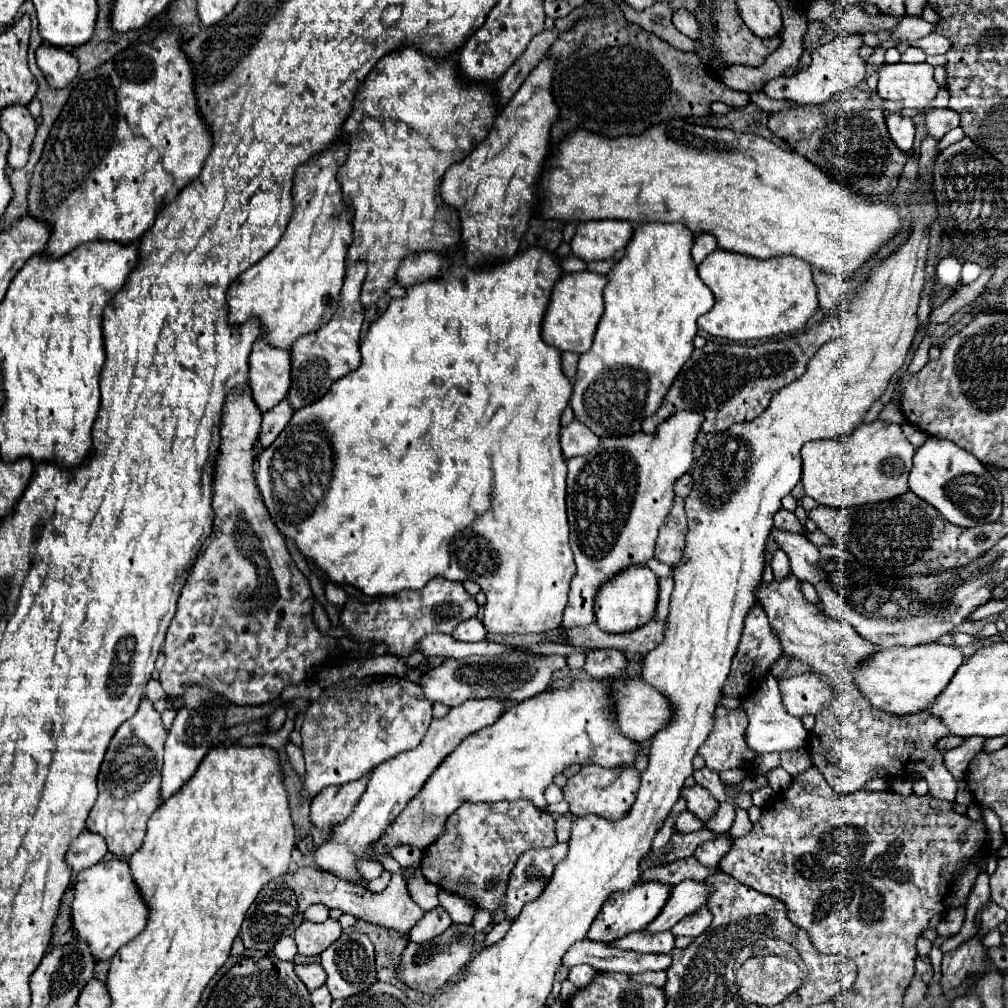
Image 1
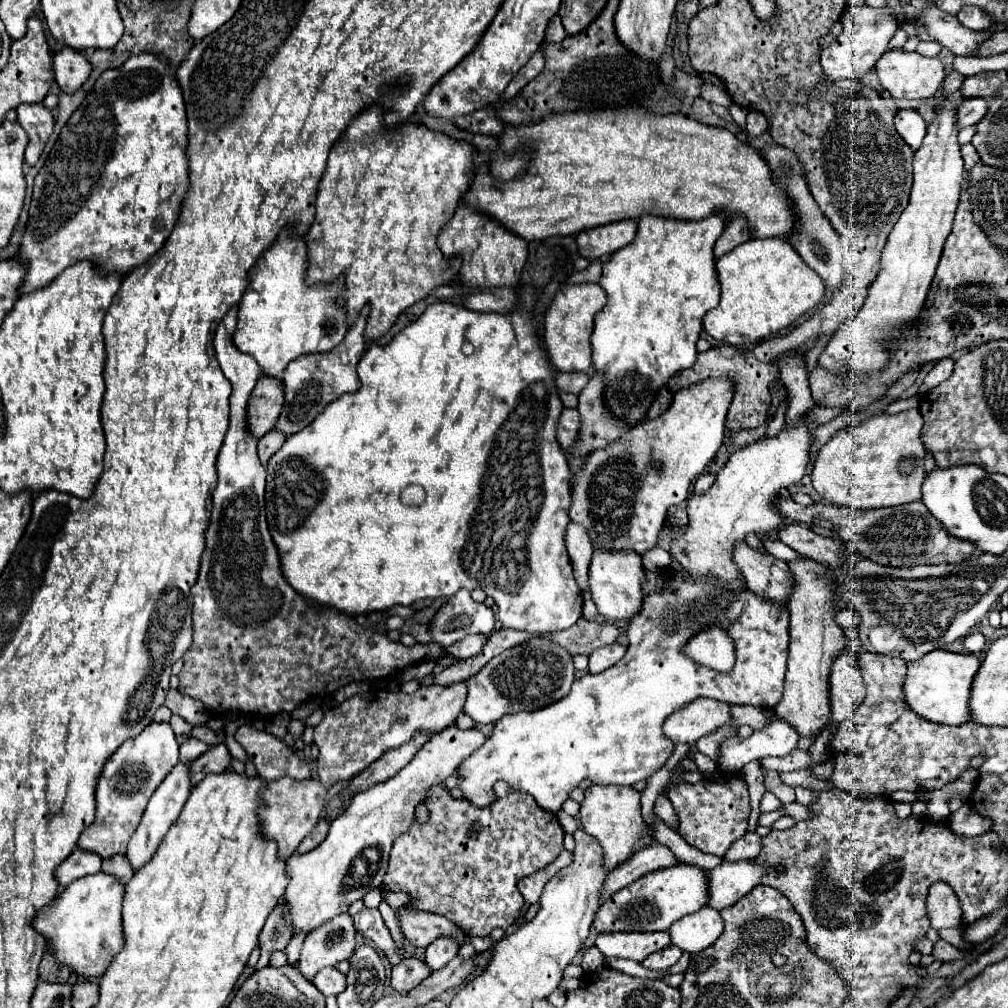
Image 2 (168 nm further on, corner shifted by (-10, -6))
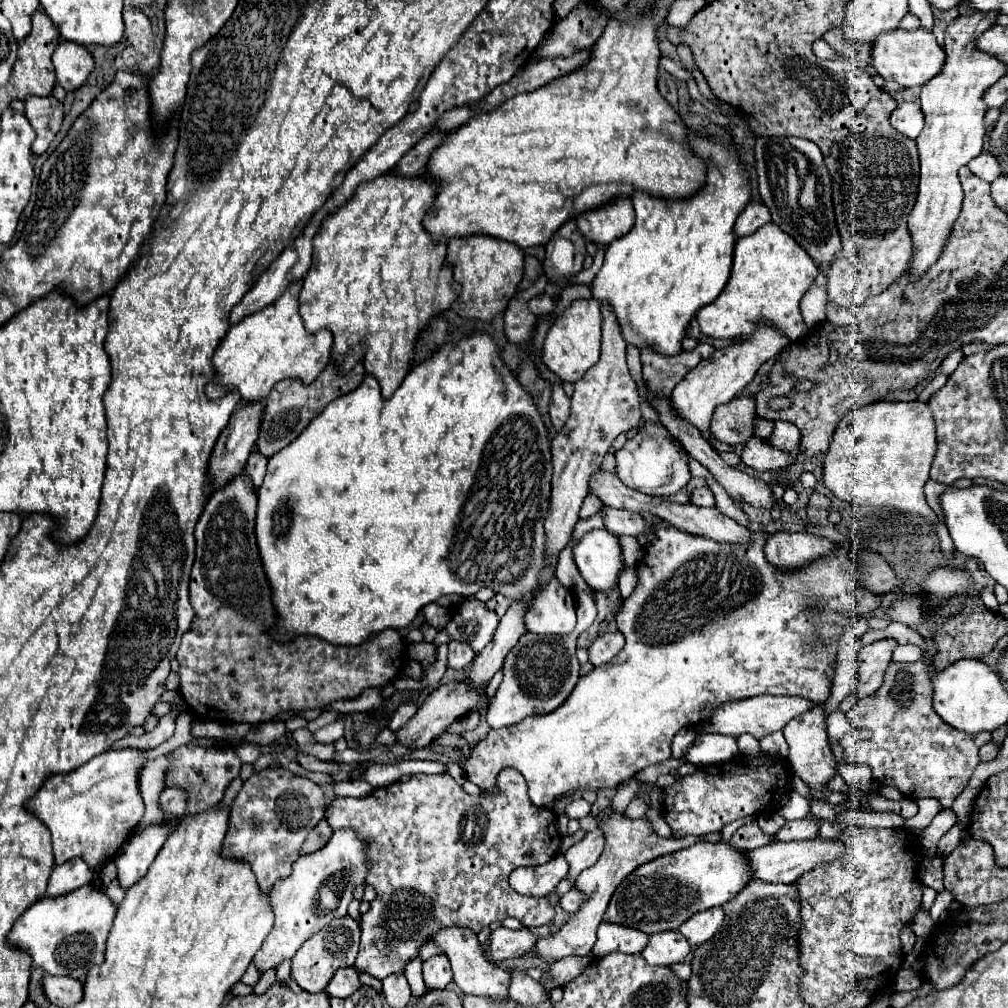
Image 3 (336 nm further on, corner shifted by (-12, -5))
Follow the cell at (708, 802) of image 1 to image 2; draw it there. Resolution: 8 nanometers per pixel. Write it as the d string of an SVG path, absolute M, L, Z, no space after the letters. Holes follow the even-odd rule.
M723 773L711 779L703 779L697 785L681 783L669 791L669 799L679 817L679 835L703 853L723 857L733 841L745 835L749 819L749 793L741 775Z

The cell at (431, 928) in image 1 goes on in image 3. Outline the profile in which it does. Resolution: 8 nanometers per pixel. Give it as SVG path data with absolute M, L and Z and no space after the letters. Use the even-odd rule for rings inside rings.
M433 956L423 962L423 980L427 990L443 990L451 982L451 964L447 956Z

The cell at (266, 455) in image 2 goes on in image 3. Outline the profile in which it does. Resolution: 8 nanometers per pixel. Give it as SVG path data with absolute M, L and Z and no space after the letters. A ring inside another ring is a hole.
M253 452L249 456L247 466L245 466L245 476L249 476L249 480L253 480L253 488L259 488L263 484L265 466L267 466L267 458L261 456L259 452Z

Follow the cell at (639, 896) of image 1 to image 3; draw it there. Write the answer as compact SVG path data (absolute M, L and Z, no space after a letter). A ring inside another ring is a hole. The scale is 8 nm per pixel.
M695 842L673 854L665 854L649 864L643 864L629 874L613 894L605 920L621 926L655 934L663 930L677 930L695 912L723 906L753 878L747 852L731 846L731 842Z

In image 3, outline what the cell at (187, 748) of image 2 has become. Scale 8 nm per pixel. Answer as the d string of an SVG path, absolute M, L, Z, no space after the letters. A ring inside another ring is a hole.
M159 756L141 766L139 784L141 784L141 796L145 802L145 816L141 818L141 824L137 824L137 832L141 832L145 824L155 824L163 816L163 812L157 806L157 796L165 788L165 766L167 764L169 764L167 756Z

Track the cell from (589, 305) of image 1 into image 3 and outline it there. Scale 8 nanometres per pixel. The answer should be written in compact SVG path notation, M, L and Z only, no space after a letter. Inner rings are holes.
M577 300L573 302L563 316L559 316L543 342L543 364L559 376L561 382L577 382L591 366L599 360L601 346L601 312L597 300Z

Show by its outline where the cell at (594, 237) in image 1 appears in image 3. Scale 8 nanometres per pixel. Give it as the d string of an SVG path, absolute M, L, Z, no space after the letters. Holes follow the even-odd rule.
M613 200L605 208L595 208L579 214L577 226L581 234L597 244L609 244L611 240L627 234L633 228L635 212L631 200Z

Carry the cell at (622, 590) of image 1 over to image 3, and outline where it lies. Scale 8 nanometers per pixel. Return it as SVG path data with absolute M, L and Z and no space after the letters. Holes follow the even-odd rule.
M605 528L583 534L573 546L573 560L595 592L611 590L623 566L619 540Z

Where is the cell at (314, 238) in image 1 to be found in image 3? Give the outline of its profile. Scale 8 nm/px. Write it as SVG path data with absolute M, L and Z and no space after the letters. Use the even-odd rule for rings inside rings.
M293 282L273 304L261 312L245 316L233 324L213 356L215 378L205 386L209 400L217 400L231 390L239 392L241 404L253 404L267 398L271 388L285 378L295 378L311 384L331 360L333 336L327 330L309 334L299 316L299 290L301 282Z

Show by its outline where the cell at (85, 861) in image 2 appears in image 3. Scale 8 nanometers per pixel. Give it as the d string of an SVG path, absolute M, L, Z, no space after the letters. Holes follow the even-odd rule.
M73 858L53 868L47 884L47 896L49 898L63 896L67 892L73 892L75 888L91 884L91 880L93 880L93 870L85 862L81 862L81 858Z

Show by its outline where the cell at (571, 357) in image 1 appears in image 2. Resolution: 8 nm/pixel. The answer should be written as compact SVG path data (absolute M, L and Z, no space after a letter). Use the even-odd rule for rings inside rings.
M559 371L555 377L557 387L563 393L573 393L573 395L579 395L589 383L589 379L591 379L589 373L563 373L563 371Z

